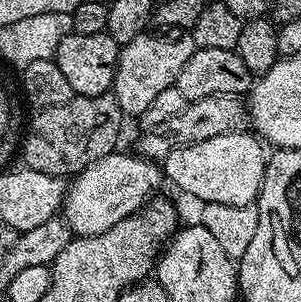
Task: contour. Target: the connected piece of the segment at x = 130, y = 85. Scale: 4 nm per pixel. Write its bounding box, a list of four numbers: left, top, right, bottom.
[112,32,198,116]

